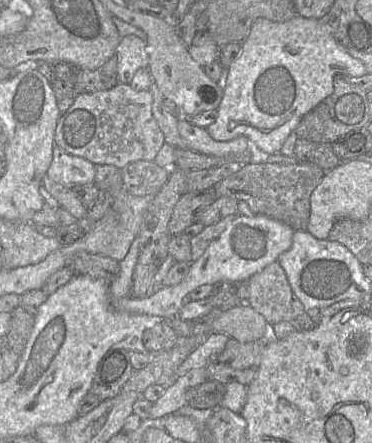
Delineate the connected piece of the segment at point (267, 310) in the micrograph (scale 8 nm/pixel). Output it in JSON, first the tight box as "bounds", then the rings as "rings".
{"bounds":[247,262,306,325],"rings":[[[278,262],[252,275],[248,279],[248,290],[247,304],[261,314],[269,325],[290,322],[306,312]]]}

